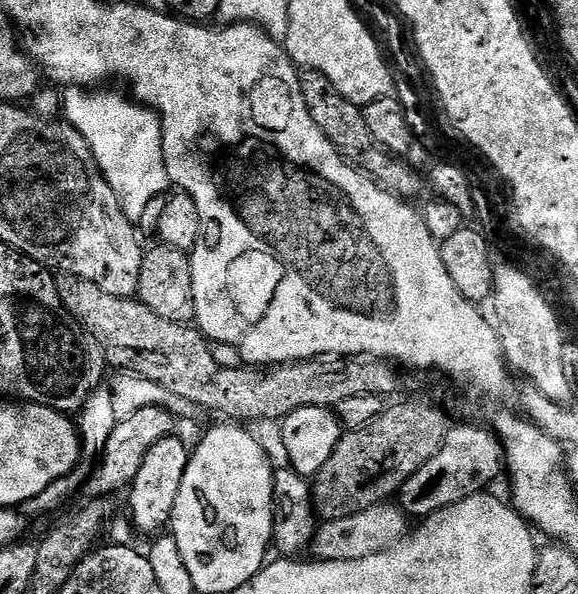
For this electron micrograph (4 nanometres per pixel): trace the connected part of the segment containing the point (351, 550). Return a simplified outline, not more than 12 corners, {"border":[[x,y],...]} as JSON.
{"border":[[394,502],[320,522],[318,562],[361,561],[408,534]]}

